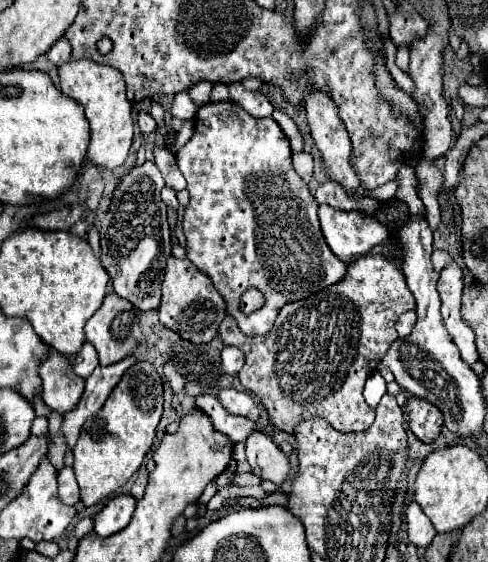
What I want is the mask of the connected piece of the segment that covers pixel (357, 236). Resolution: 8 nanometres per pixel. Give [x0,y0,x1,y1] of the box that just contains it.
[319,204,389,262]

